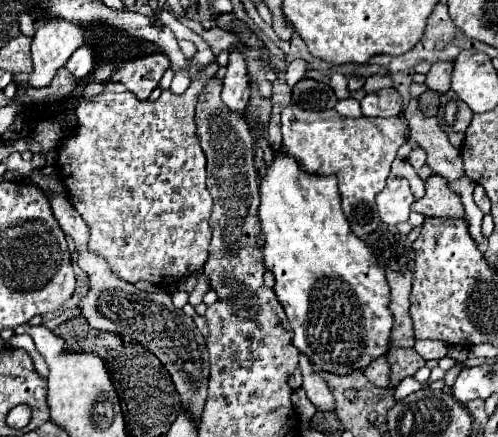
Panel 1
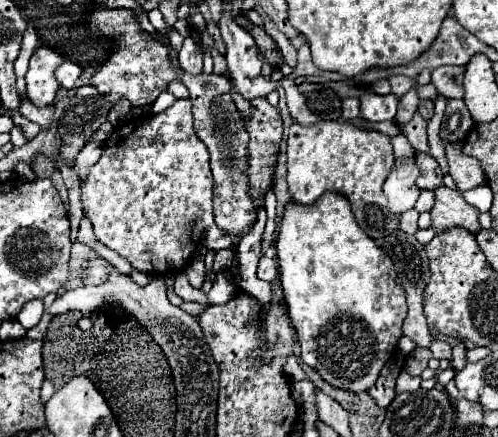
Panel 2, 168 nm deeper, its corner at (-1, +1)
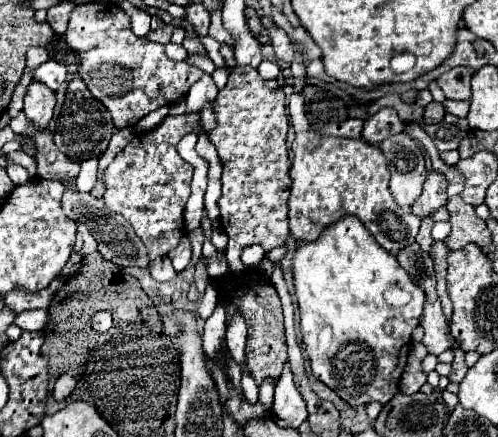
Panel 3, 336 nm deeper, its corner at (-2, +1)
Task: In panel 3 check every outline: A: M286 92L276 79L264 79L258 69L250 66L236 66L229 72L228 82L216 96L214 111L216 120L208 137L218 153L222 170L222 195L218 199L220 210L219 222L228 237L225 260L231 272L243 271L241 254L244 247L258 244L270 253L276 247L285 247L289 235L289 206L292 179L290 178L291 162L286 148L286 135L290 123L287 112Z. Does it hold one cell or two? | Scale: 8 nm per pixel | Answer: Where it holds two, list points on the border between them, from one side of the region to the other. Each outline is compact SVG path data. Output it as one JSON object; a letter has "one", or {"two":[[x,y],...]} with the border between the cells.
{"A":"one"}

